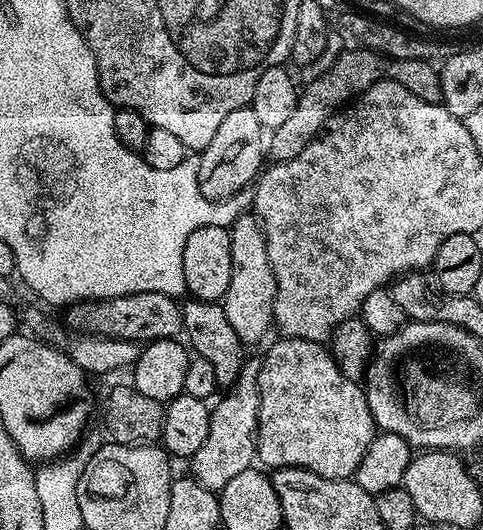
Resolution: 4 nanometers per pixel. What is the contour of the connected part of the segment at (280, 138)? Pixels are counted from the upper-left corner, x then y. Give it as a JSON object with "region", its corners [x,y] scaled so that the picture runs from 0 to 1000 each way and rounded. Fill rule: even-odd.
{"region":[[[735,89],[706,98],[696,117],[658,149],[636,155],[625,174],[613,185],[613,200],[602,217],[584,232],[584,240],[561,245],[559,264],[551,274],[551,289],[565,306],[598,304],[623,285],[634,285],[642,270],[677,238],[679,226],[747,179],[774,158],[797,145],[822,153],[841,172],[865,179],[865,187],[882,187],[909,198],[915,192],[915,157],[909,128],[892,115],[874,111],[803,111],[793,115],[789,102],[772,100],[760,89]]]}

